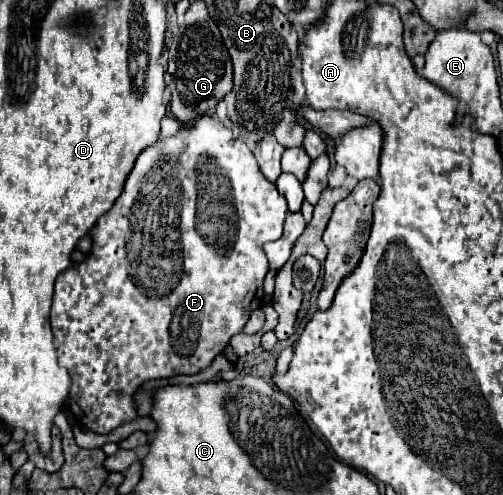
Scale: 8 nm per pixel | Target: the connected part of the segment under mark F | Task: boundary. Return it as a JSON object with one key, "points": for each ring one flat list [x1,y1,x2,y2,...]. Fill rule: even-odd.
{"points":[[210,114,200,116,194,124,190,124,190,128,180,128,180,132,176,136,172,136,168,140,160,140,158,144,152,144,136,158,136,164,124,182,124,190,122,190,120,198,92,228,92,238,94,238,92,256,86,262,74,264,66,272,62,272,54,286,50,324,52,324,56,348,58,348,58,362,60,362,60,366,68,368,68,372,72,376,72,392,70,392,68,404,70,404,72,414,76,416,76,420,82,426,86,426,88,430,92,430,96,434,108,434,114,428,118,428,126,422,132,422,136,418,134,394,146,380,172,378,174,374,198,374,200,370,204,370,212,364,214,356,220,354,228,346,230,338,236,336,238,332,242,332,244,324,250,318,250,310,254,310,254,306,260,306,260,302,264,298,262,284,264,284,264,278,268,272,268,258,266,258,262,246,266,242,272,242,282,236,282,226,284,226,286,214,288,214,288,208,286,208,284,196,278,192,276,184,270,184,262,176,252,150,240,138,236,138,232,130,222,126,216,116,210,116],[212,186,256,186,256,188,250,188,250,190,222,188,222,194,214,194,214,200,212,200],[244,192,248,192,250,198,238,196]]}

